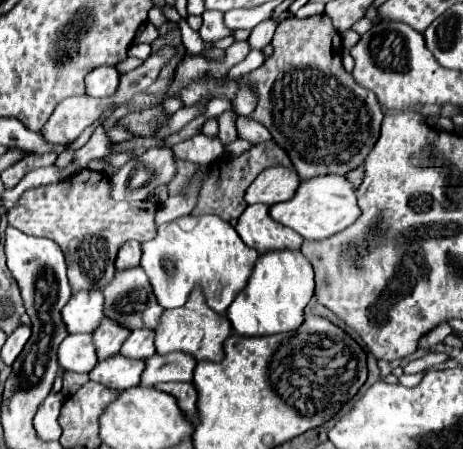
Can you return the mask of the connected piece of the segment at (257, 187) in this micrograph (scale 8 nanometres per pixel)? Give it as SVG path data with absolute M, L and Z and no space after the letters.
M268 167L264 169L256 181L248 187L244 199L248 205L252 203L266 203L276 205L282 201L290 201L296 189L300 187L300 177L294 169L288 167Z

